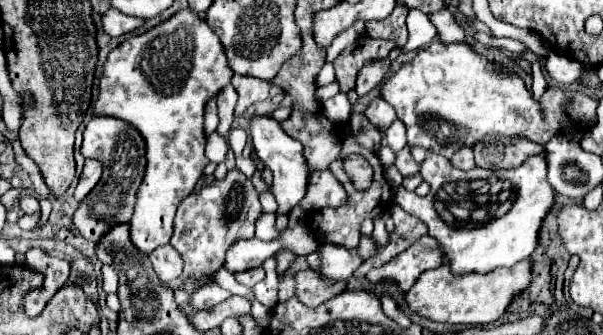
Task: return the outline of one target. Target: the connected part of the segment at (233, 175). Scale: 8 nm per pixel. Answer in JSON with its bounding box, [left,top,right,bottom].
[161,168,259,292]

